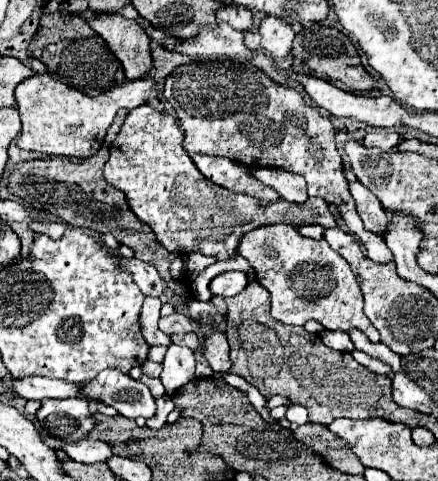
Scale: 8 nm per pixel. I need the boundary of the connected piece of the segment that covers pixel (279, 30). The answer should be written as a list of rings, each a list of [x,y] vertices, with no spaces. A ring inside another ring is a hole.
[[[264,17],[260,21],[258,33],[262,37],[262,49],[272,59],[286,59],[292,53],[292,41],[296,33],[284,21],[276,17]]]

